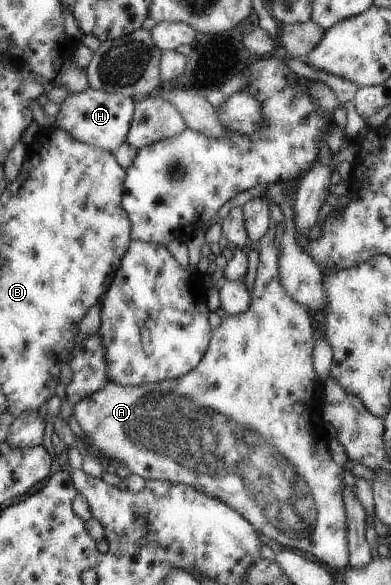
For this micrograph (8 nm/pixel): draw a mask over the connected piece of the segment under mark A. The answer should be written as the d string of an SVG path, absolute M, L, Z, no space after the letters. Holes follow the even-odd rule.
M272 226L261 239L253 244L259 252L259 265L249 309L239 315L221 315L221 324L218 328L213 328L209 347L200 359L198 366L178 378L164 379L157 383L124 386L110 381L104 385L104 388L77 402L73 413L87 438L86 446L97 455L101 454L106 462L118 461L122 466L126 466L130 472L138 474L146 480L158 479L191 486L198 492L217 498L230 508L236 509L254 526L266 542L277 547L288 546L288 548L296 548L300 552L308 552L308 554L316 556L324 565L328 564L330 568L344 568L349 563L347 514L343 499L344 469L332 460L332 454L328 447L331 437L326 429L327 422L322 420L324 382L318 378L313 365L315 339L310 315L306 311L308 308L296 302L280 282L279 247L274 244L274 236L276 236L276 228ZM296 402L302 402L306 405L302 414L294 412Z

